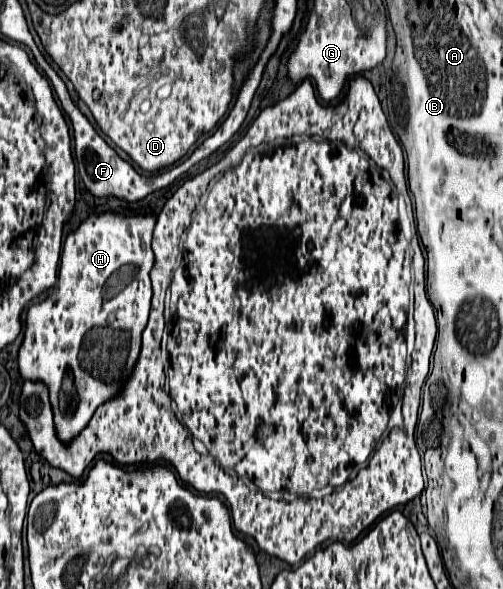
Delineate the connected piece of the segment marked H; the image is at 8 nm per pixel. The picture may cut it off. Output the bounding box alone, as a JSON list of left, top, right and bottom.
[19,211,155,443]

